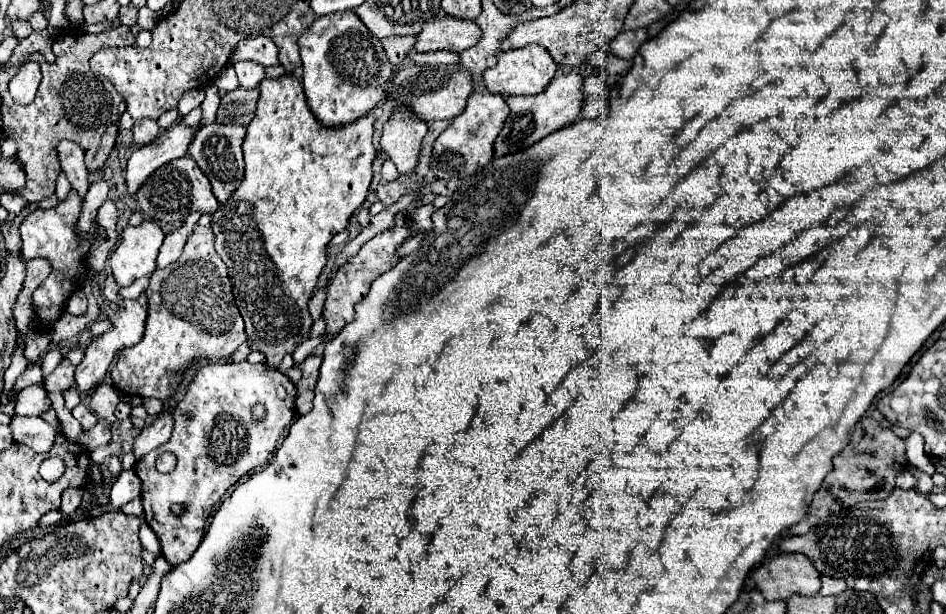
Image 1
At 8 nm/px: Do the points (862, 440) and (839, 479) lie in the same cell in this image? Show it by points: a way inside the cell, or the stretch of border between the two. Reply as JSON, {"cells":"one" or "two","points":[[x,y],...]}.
{"cells":"one","points":[[847,457]]}

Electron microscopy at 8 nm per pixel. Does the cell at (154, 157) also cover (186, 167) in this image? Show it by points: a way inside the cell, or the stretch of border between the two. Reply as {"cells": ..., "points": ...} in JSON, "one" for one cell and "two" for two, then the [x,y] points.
{"cells":"two","points":[[134,196],[159,167],[170,163],[173,159],[178,159],[188,154]]}

